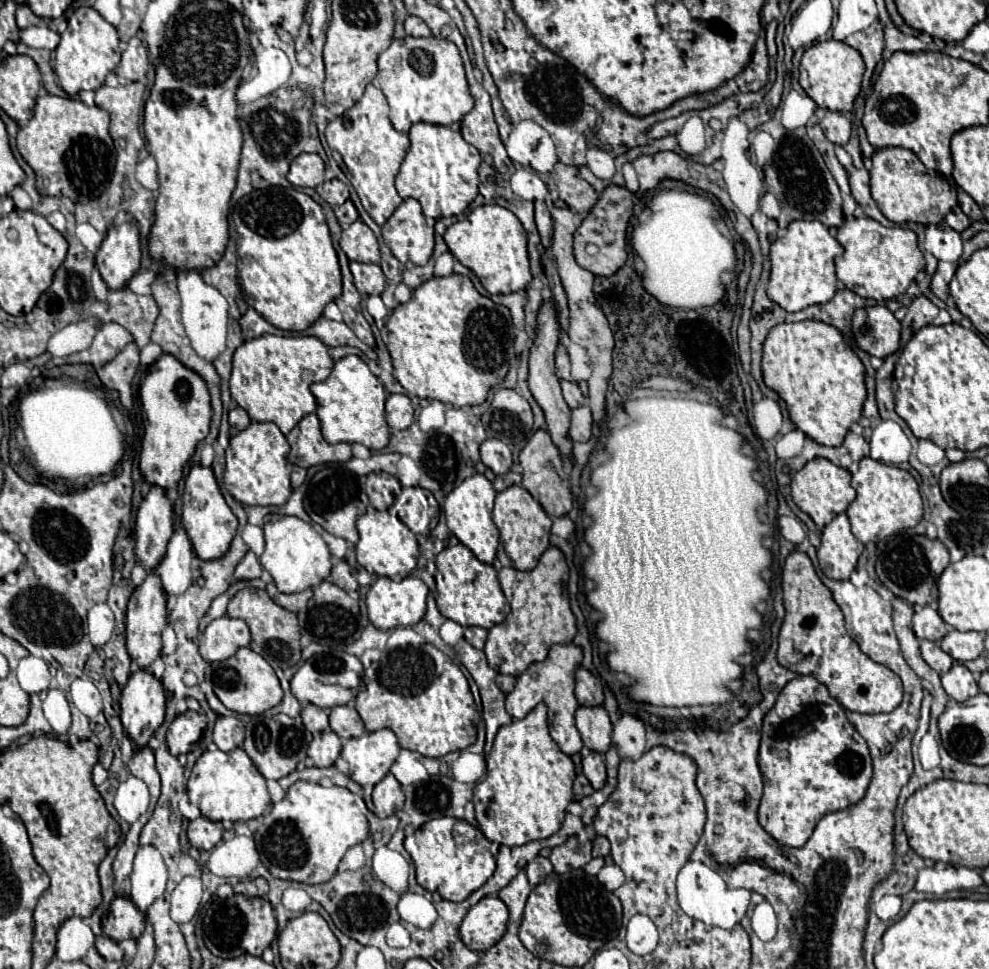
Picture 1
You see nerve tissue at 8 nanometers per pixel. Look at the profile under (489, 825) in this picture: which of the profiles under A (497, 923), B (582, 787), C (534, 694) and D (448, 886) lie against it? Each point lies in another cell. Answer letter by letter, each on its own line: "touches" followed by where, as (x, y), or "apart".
A: apart
B: touches (572, 787)
C: touches (549, 726)
D: touches (483, 834)

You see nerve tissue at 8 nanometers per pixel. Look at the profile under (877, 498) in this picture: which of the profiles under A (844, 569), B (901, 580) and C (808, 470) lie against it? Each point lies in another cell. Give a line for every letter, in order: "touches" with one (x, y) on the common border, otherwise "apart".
A: touches (851, 530)
B: touches (893, 534)
C: touches (854, 490)

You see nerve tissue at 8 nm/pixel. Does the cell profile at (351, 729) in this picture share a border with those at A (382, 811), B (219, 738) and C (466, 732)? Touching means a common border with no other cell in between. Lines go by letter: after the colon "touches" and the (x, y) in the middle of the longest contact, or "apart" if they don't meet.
A: apart
B: apart
C: touches (359, 715)

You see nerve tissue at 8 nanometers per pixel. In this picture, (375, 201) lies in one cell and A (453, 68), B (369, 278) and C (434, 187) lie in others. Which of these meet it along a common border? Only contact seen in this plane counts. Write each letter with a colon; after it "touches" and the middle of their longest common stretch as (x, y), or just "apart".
A: touches (389, 109)
B: apart
C: touches (399, 168)

